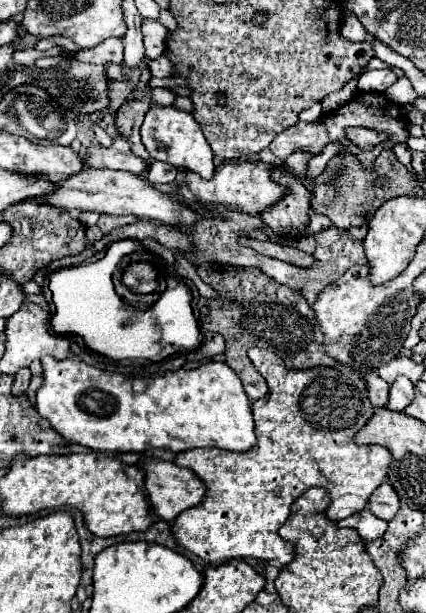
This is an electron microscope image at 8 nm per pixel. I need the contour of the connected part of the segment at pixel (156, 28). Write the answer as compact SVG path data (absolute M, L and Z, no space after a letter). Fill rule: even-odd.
M142 20L142 36L144 36L144 50L146 58L158 58L164 54L168 30L158 20Z

